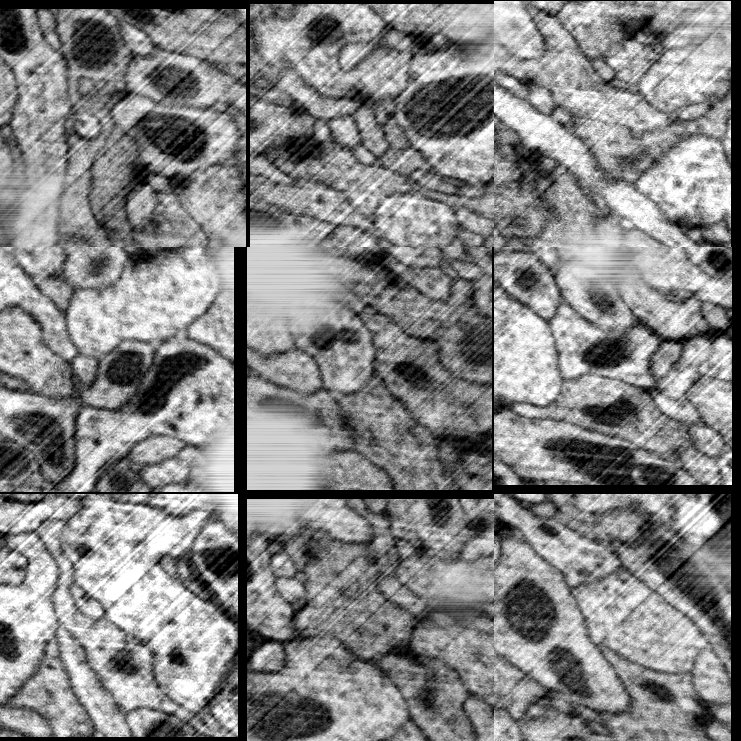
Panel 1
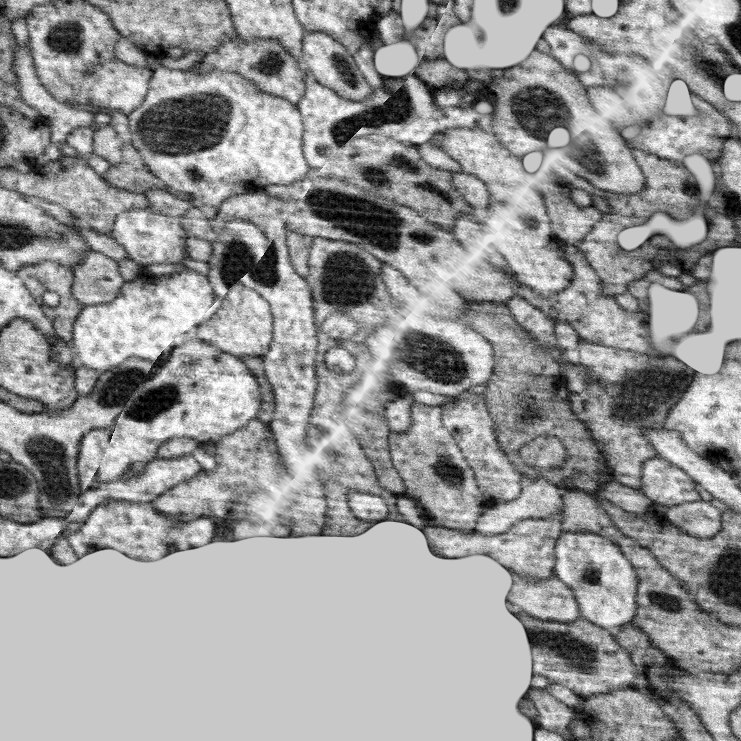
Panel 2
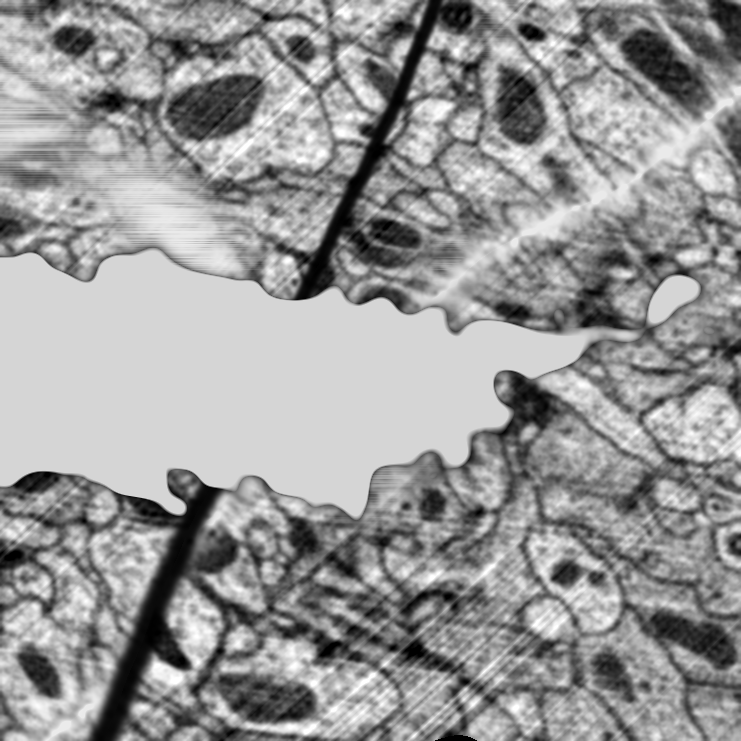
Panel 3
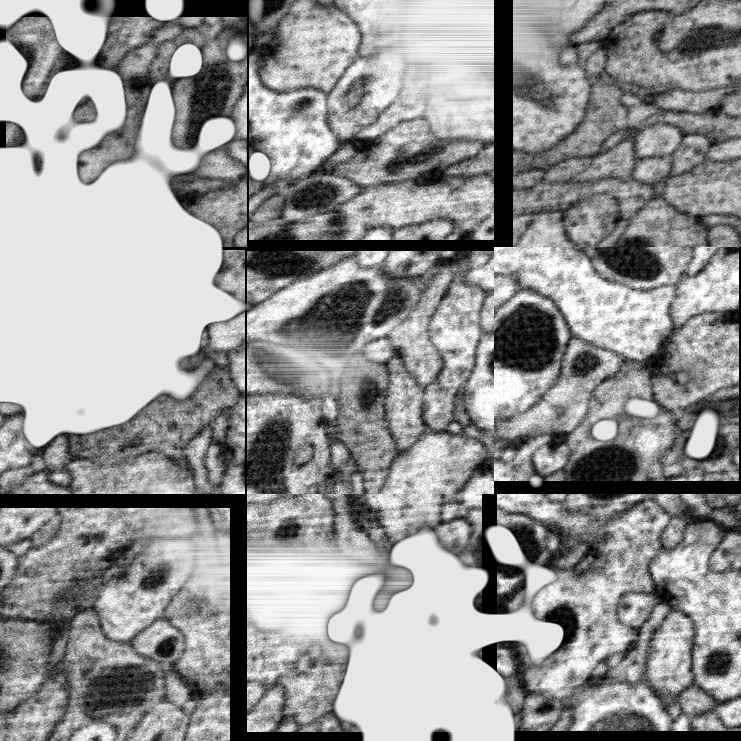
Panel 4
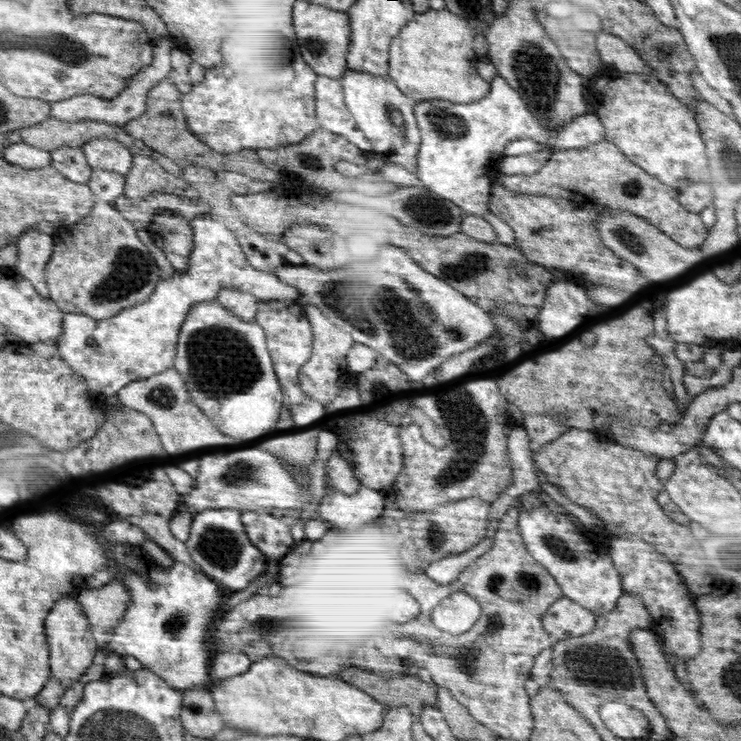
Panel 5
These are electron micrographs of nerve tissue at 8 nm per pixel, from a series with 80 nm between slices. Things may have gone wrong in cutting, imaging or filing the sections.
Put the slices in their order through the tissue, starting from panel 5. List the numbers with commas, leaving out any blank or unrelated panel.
5, 4, 3, 1, 2

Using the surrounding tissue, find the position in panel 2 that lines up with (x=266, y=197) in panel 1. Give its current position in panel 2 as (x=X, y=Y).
(x=4, y=212)

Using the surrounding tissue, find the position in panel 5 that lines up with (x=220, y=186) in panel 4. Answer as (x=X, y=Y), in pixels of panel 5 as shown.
(x=529, y=180)

